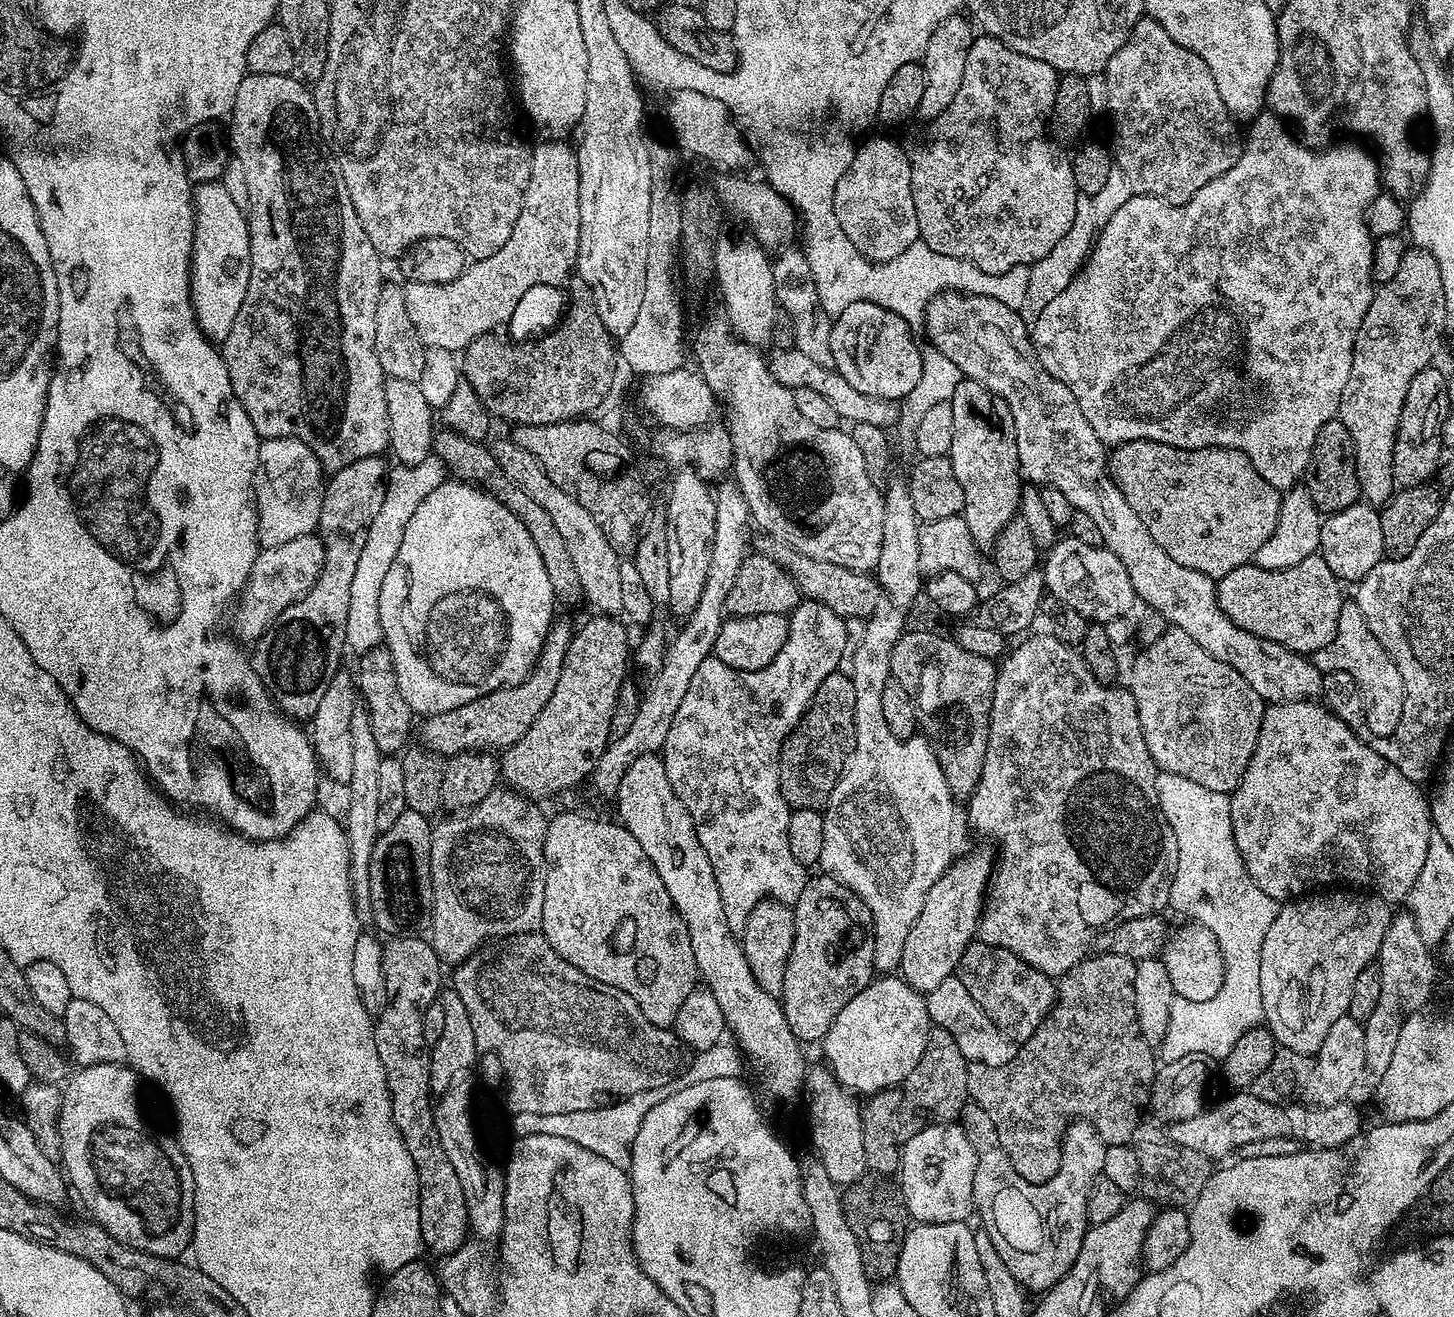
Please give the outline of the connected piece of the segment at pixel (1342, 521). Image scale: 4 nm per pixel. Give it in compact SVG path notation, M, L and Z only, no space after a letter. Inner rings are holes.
M1358 502L1346 510L1325 515L1320 525L1320 551L1318 555L1330 566L1337 580L1359 582L1363 580L1385 555L1386 541L1382 534L1380 512L1367 502Z

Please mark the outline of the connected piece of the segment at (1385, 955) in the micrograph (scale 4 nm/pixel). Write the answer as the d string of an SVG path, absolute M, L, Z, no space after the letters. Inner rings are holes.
M1411 914L1391 917L1388 932L1380 944L1378 953L1379 963L1396 964L1393 968L1383 969L1382 979L1384 985L1380 991L1380 1000L1376 1009L1366 1018L1364 1024L1364 1066L1376 1078L1383 1076L1384 1071L1390 1066L1390 1058L1394 1058L1394 1046L1398 1042L1398 1034L1404 1021L1409 1016L1419 1013L1428 996L1427 984L1436 980L1436 972L1428 968L1432 964L1429 945L1424 944L1416 928L1415 918ZM1400 964L1420 964L1407 972Z

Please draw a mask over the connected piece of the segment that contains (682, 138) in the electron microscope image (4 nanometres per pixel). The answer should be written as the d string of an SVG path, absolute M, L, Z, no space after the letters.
M682 90L671 95L668 104L668 124L676 135L675 143L685 148L692 156L713 164L716 168L744 168L748 164L750 149L734 119L720 98L707 97L706 94L692 90Z

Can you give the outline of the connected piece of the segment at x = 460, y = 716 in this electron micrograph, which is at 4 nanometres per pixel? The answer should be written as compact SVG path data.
M555 627L549 633L535 668L521 684L499 688L482 698L474 698L474 702L466 702L466 706L427 717L420 728L420 736L424 739L421 740L423 747L441 758L451 758L463 752L500 754L505 748L518 742L522 734L526 734L526 730L534 726L538 714L542 714L542 706L550 702L550 694L554 694L554 686L558 686L562 662L573 635L571 627Z

